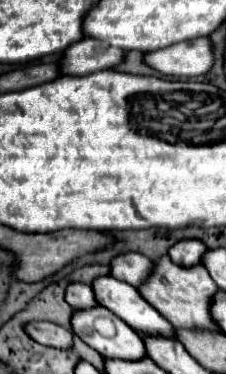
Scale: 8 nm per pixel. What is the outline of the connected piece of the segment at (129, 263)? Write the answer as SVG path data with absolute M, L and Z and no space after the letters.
M126 253L112 261L112 277L126 281L132 287L140 287L142 283L146 283L152 273L154 263L140 253Z

